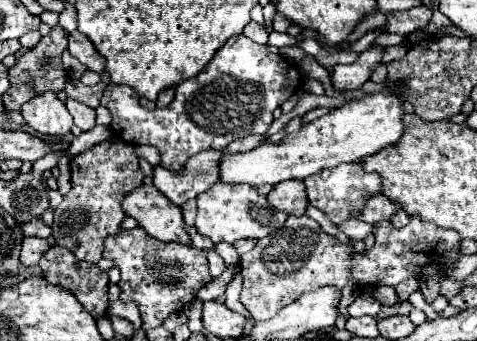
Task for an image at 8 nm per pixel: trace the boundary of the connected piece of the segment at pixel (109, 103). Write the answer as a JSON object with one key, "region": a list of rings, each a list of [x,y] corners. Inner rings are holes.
{"region":[[[238,34],[230,38],[210,60],[206,70],[190,80],[184,80],[182,84],[176,86],[174,100],[166,108],[156,108],[156,110],[146,110],[138,102],[138,94],[132,88],[118,86],[118,84],[108,84],[104,94],[102,94],[102,106],[106,106],[112,114],[112,130],[116,136],[128,144],[150,144],[158,148],[160,152],[160,166],[170,170],[170,172],[182,172],[186,166],[186,160],[202,150],[214,148],[226,148],[230,142],[250,136],[250,134],[266,134],[266,130],[272,124],[272,112],[282,106],[292,92],[300,86],[300,80],[290,80],[290,62],[282,58],[280,54],[268,52],[266,46],[260,46],[252,42],[248,36]]]}

